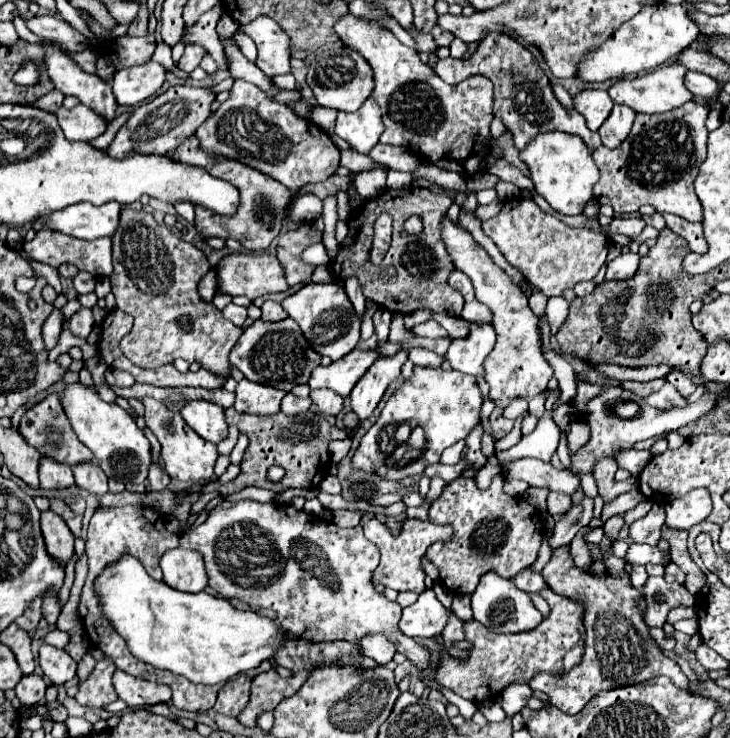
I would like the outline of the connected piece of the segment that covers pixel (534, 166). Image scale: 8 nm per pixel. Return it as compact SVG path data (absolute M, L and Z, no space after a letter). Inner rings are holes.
M547 132L537 136L529 148L521 152L521 160L531 170L535 190L549 202L549 206L565 216L583 214L583 208L595 198L593 186L599 182L599 170L593 156L577 136L565 136L563 132Z

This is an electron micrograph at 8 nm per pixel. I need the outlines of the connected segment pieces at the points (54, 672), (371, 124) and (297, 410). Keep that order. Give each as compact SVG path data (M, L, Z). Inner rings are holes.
M41 644L39 664L41 664L43 674L55 686L71 680L75 676L75 670L77 670L77 662L65 650L59 650L59 648L49 646L49 644Z
M373 96L357 112L339 112L335 134L351 144L353 150L369 154L369 150L379 142L385 126L381 120L381 110Z
M291 392L285 396L285 400L281 402L281 412L285 414L301 414L305 410L309 410L311 406L311 398L297 398Z

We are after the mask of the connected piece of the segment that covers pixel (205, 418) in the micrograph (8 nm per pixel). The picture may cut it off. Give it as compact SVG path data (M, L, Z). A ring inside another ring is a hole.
M191 400L181 410L183 420L205 440L219 444L227 438L227 422L223 408L217 404L207 404L205 400Z

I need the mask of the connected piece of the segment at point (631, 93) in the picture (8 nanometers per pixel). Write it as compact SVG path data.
M681 64L675 66L661 66L645 76L633 78L633 80L619 80L609 88L609 96L615 104L629 106L637 114L663 114L673 108L683 106L685 102L691 100L691 92L687 92L683 78L685 78L687 68Z

